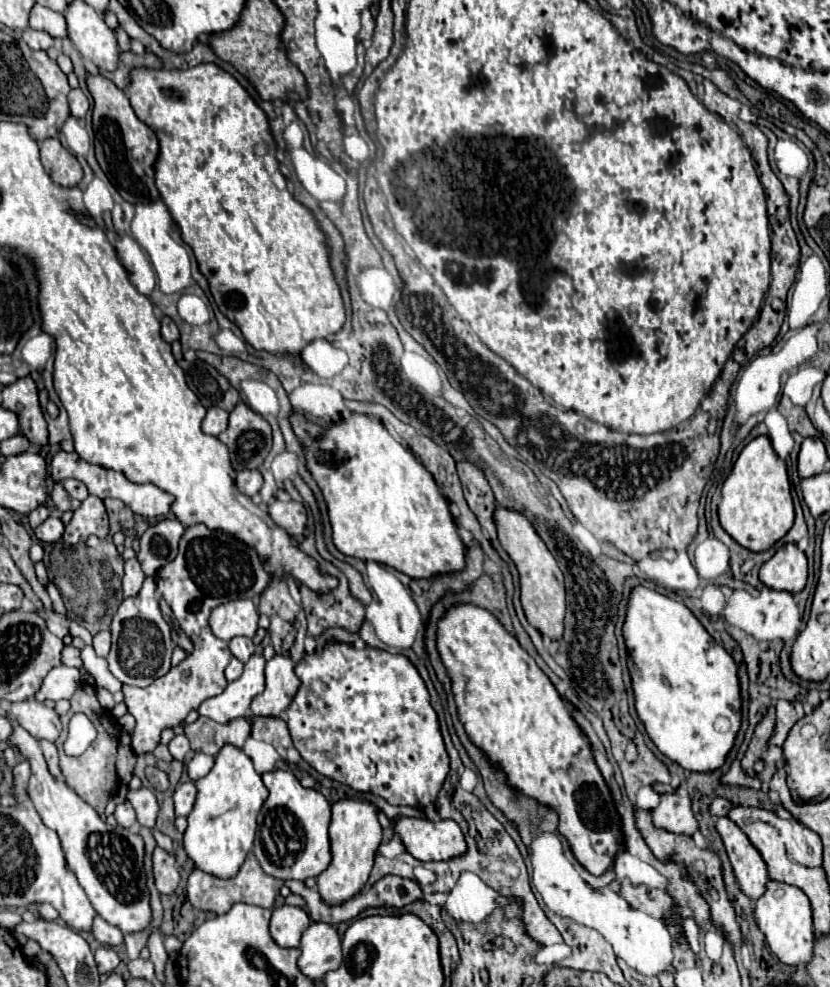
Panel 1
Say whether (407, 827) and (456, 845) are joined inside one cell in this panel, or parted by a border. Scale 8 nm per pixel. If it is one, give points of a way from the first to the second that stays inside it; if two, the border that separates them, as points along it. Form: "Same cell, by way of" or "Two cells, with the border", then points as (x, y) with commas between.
Same cell, by way of (444, 847)

